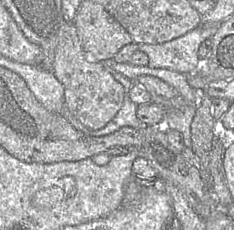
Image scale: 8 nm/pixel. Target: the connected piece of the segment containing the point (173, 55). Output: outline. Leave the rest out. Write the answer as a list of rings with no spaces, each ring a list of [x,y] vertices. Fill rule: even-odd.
[[[201,24],[198,28],[169,42],[162,44],[139,44],[138,50],[147,54],[149,58],[148,67],[169,69],[189,76],[199,73],[201,65],[203,66],[198,56],[199,47],[206,39],[213,37],[217,28],[217,24]]]

